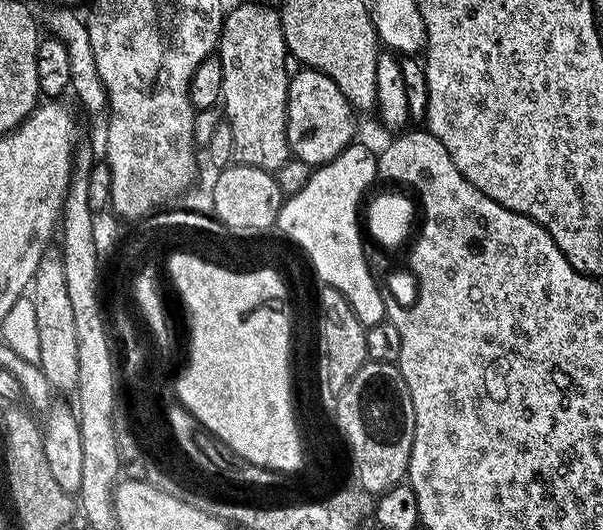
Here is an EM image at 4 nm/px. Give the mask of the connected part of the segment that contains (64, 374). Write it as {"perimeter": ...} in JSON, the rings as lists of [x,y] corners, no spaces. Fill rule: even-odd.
{"perimeter":[[[51,245],[40,257],[31,286],[31,298],[39,330],[38,365],[56,392],[72,394],[78,383],[77,334],[67,290],[65,260],[58,246]]]}

